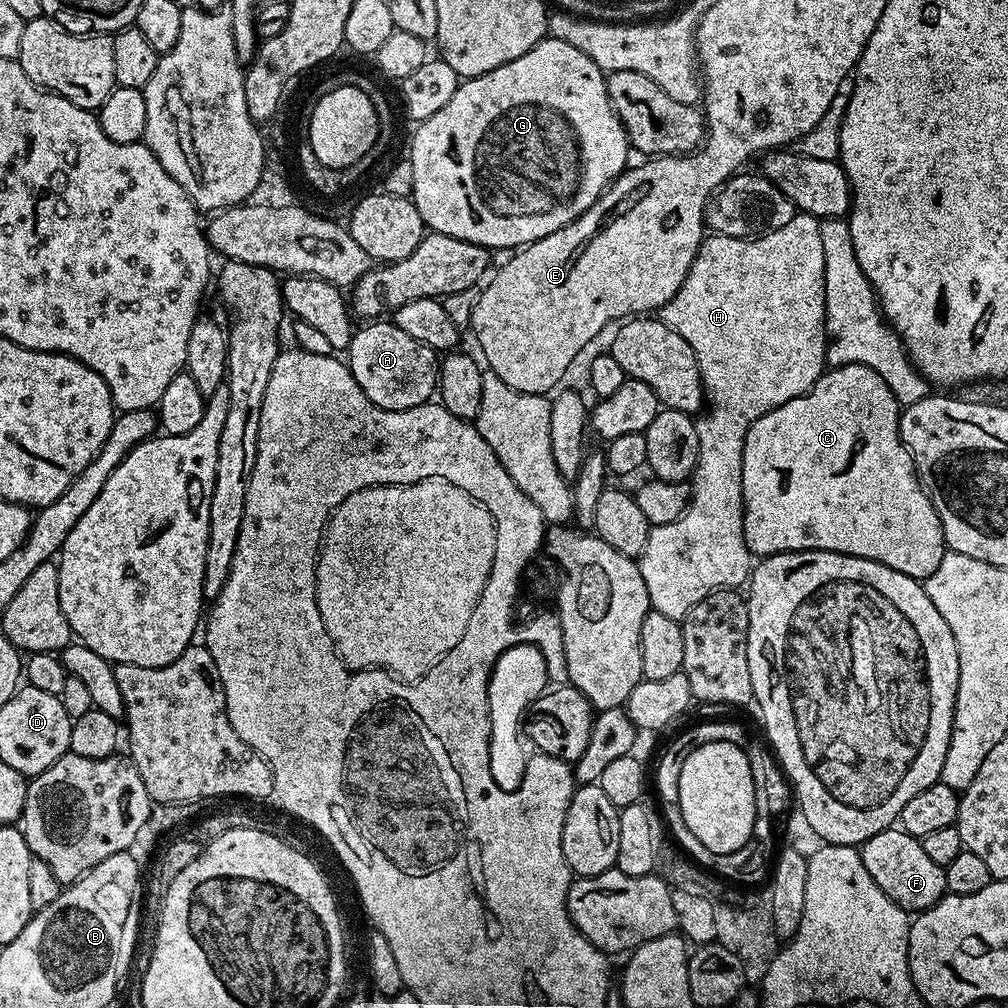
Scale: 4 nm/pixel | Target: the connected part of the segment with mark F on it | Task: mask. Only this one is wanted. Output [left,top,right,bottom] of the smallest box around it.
[859,826,948,914]

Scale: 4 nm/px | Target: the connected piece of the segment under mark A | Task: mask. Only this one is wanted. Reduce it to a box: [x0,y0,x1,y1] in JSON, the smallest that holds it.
[346,322,438,410]

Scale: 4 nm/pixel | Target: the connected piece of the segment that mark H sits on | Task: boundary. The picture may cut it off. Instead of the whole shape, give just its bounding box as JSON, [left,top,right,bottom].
[638,212,828,621]

